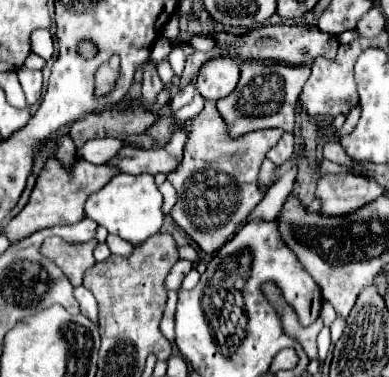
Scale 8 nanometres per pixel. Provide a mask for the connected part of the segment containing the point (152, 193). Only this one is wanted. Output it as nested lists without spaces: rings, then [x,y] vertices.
[[[119,173],[103,189],[89,195],[85,203],[85,213],[93,221],[97,221],[97,225],[105,227],[111,235],[119,235],[135,247],[161,231],[165,217],[161,205],[163,205],[163,195],[159,193],[151,175]]]

